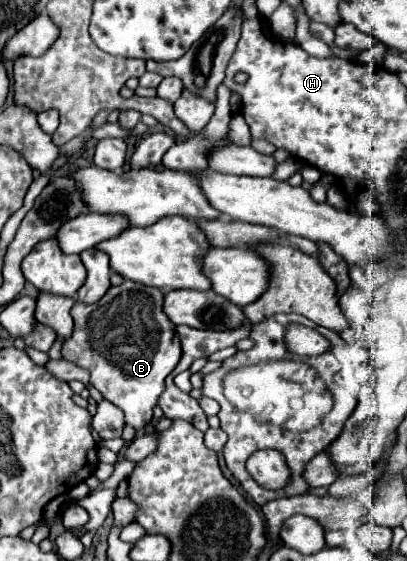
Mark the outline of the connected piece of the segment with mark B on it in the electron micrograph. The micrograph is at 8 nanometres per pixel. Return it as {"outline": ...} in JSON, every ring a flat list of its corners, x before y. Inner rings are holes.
{"outline":[[124,281,118,287,110,287,106,295,94,305,76,303,72,307,74,333,62,345,62,357,78,367,88,369,90,383,102,393,104,399,112,401,124,411,126,423,136,431,144,429,152,421,152,411,166,389,166,377,174,371,174,367,180,361,180,341,174,331,174,325,162,311,162,297,162,291,156,287]]}

